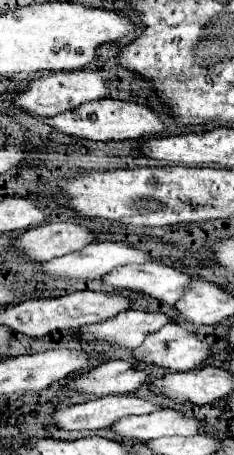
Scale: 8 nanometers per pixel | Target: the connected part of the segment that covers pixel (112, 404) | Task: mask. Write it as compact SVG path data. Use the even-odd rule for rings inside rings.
M136 394L128 396L102 396L92 402L76 404L52 414L52 424L60 430L100 430L110 428L116 420L130 414L148 414L160 406L138 398Z

